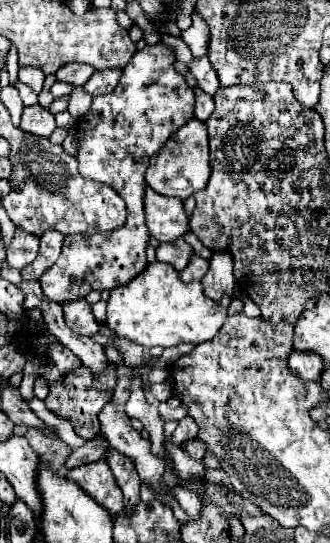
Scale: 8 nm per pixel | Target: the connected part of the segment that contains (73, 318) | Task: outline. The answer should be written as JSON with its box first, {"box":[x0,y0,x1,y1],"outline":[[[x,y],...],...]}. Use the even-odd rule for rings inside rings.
{"box":[63,300,99,336],"outline":[[[73,300],[63,304],[67,326],[79,336],[95,336],[99,334],[99,324],[91,314],[91,306],[85,300]]]}

